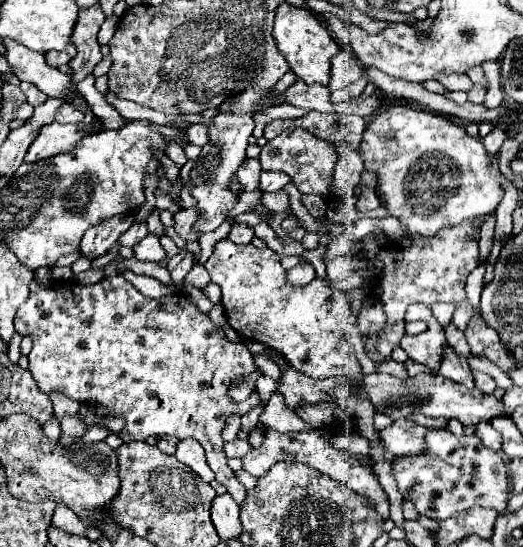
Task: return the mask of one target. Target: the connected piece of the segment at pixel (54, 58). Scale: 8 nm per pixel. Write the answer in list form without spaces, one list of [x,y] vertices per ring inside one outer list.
[[[70,43],[70,45],[66,45],[66,49],[62,49],[62,51],[50,51],[50,53],[46,53],[46,61],[48,61],[48,65],[52,65],[52,67],[58,67],[58,65],[64,65],[64,63],[68,63],[72,57],[76,57],[76,47]]]

